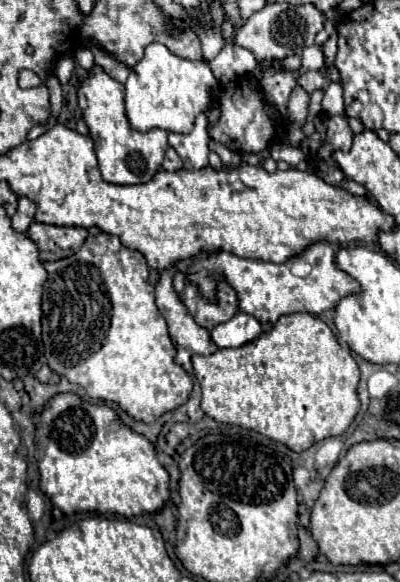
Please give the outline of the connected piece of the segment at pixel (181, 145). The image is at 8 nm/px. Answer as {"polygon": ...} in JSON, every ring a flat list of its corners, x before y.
{"polygon":[[201,112,195,120,195,128,189,134,177,134,169,132,169,144,175,148,175,152,181,156,185,170,201,170,209,164,209,122,207,116]]}

